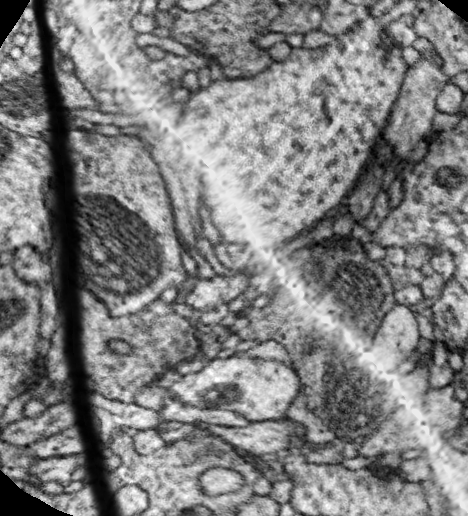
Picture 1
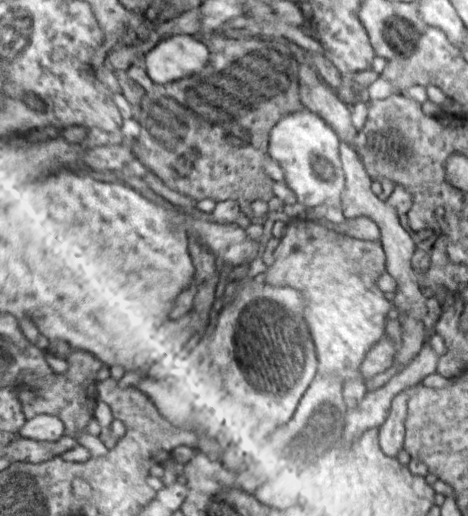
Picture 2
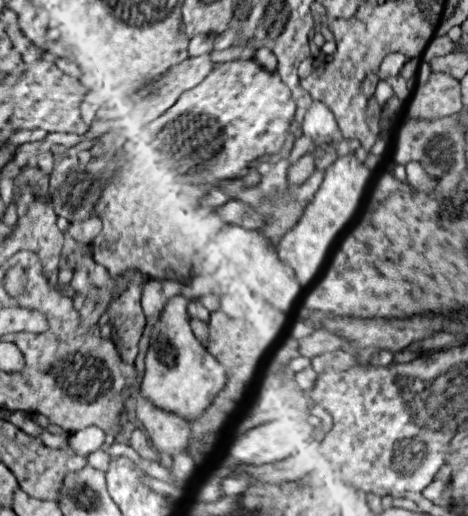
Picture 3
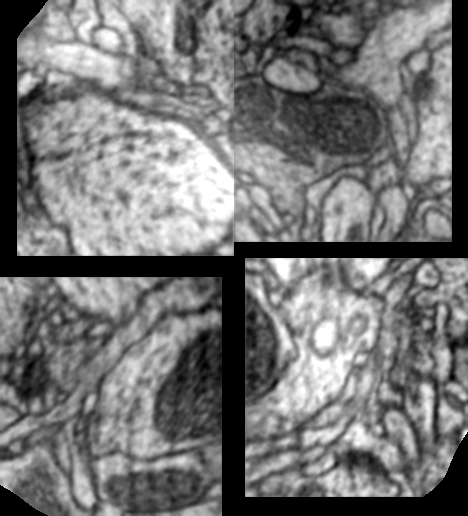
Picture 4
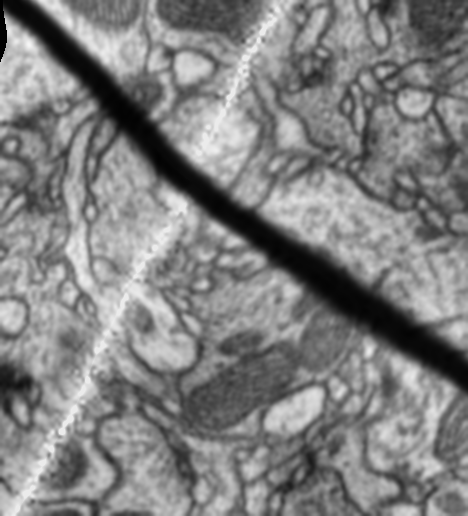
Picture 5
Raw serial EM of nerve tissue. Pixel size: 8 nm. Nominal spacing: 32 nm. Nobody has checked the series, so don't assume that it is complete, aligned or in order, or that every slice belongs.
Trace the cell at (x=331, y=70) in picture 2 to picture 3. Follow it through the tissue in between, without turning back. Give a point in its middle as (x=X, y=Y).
(x=140, y=444)

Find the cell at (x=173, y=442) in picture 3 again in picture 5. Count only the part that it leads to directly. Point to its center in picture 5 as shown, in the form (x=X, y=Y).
(x=128, y=366)

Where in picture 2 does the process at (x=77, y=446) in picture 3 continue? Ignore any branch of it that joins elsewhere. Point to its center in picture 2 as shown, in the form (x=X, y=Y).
(x=380, y=88)

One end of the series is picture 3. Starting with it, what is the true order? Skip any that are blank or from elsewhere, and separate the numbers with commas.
3, 2, 5, 1, 4

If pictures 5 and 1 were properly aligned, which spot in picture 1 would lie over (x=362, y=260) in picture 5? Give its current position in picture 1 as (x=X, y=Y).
(x=300, y=121)

